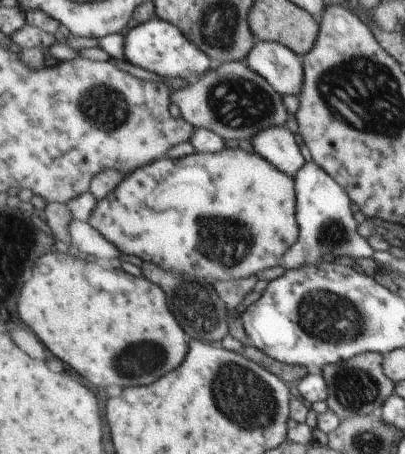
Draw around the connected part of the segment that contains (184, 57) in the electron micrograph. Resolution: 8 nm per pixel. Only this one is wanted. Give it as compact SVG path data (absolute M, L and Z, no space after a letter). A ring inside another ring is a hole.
M152 18L145 23L132 28L124 39L124 58L147 70L156 73L159 77L185 78L190 80L192 77L202 76L208 69L216 64L211 58L206 56L194 43L191 43L185 36L180 34L180 30L168 22L160 22Z

